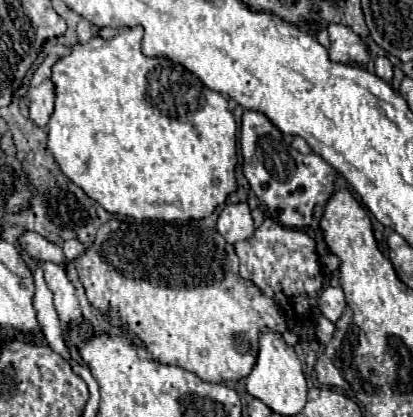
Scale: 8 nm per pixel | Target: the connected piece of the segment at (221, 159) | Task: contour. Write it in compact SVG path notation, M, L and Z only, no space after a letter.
M129 27L123 29L119 35L111 39L93 37L87 43L75 43L71 51L61 57L51 67L51 81L55 85L55 111L49 117L49 137L47 147L53 153L59 169L77 183L91 199L101 203L113 215L125 215L135 219L161 219L161 221L187 221L187 219L203 219L213 213L217 205L221 205L229 193L235 191L235 165L237 165L237 125L233 113L227 109L227 99L217 91L205 89L199 79L195 79L183 65L173 63L169 59L155 59L145 57L141 53L141 39L143 27Z

